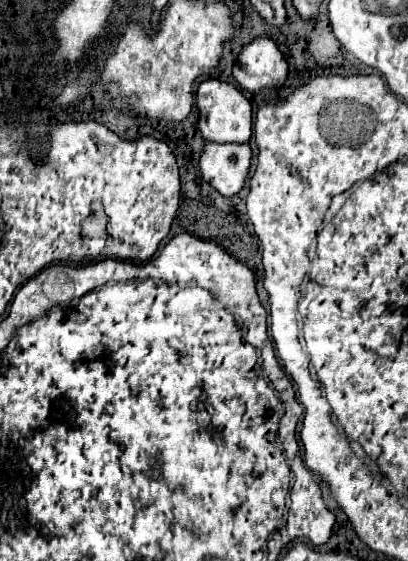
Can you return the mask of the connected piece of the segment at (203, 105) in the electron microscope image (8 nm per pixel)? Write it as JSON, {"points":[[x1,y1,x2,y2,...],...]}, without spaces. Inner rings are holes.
{"points":[[208,78,200,82,196,90,196,110,198,110,198,132,204,140,210,142,248,142,252,130,250,130,250,120,252,120,252,108,248,98,240,90,236,90,232,84]]}

